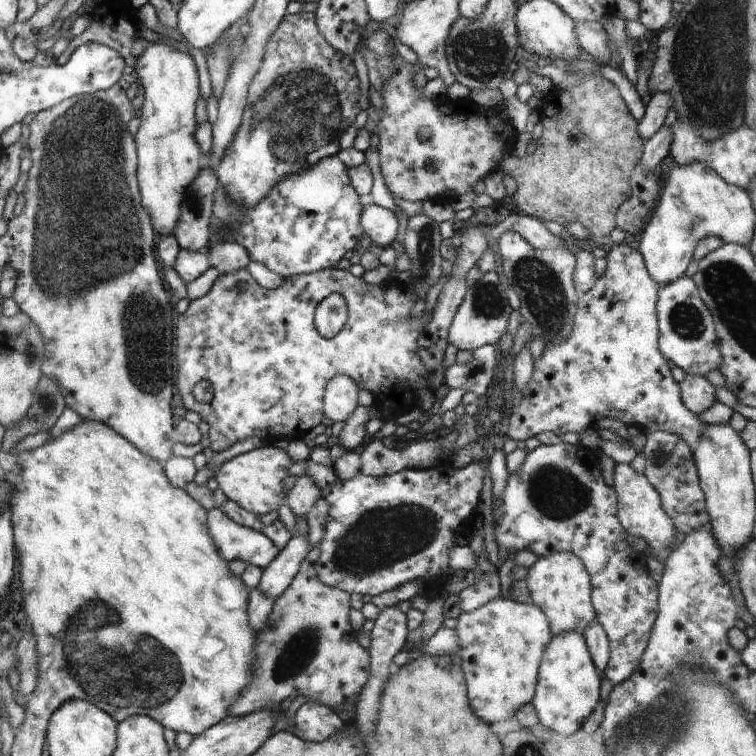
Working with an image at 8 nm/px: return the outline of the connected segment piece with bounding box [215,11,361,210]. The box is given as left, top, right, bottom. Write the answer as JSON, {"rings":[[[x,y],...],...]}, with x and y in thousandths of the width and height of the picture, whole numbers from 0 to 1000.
{"rings":[[[398,15],[390,20],[377,19],[356,49],[352,71],[327,119],[315,175],[284,225],[302,262],[325,278],[341,271],[376,235],[407,225],[421,212],[442,206],[451,197],[452,176],[470,161],[476,147],[476,106],[467,77],[442,66],[429,53],[418,34],[417,17]]]}

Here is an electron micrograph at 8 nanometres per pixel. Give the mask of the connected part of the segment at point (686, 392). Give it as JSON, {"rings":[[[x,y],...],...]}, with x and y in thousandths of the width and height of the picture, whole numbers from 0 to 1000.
{"rings":[[[907,495],[905,503],[899,505],[903,516],[905,537],[918,548],[925,549],[934,540],[944,534],[944,513],[934,499],[921,497],[919,495]]]}

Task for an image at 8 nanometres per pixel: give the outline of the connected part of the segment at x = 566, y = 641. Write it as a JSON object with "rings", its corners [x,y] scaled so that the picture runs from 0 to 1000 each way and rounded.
{"rings":[[[755,836],[731,841],[714,873],[712,909],[704,929],[713,956],[743,974],[765,970],[792,931],[795,898],[771,839]]]}

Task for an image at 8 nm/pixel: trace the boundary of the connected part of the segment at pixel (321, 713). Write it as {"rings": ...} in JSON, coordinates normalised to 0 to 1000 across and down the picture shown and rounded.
{"rings":[[[405,929],[386,948],[388,968],[402,980],[431,981],[455,963],[454,951],[431,933]]]}

